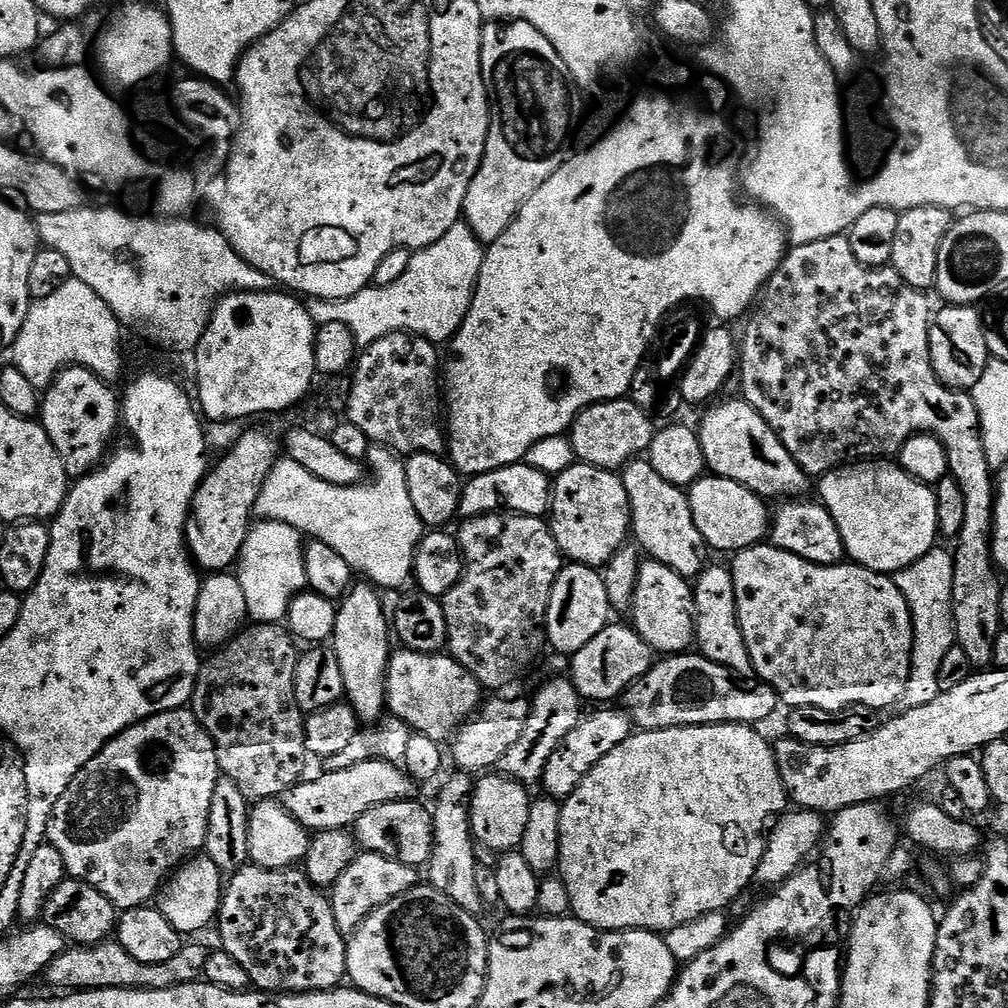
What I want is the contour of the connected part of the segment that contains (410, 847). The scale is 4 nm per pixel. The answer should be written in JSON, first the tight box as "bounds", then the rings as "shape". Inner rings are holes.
{"bounds":[354,799,432,869],"shape":[[[419,799],[386,802],[371,808],[358,817],[354,825],[357,845],[363,851],[377,852],[386,858],[394,858],[408,868],[423,869],[432,856],[432,814],[419,804]]]}

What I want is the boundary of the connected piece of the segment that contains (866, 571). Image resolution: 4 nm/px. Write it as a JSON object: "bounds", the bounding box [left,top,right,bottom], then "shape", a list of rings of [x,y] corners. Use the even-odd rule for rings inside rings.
{"bounds":[730,542,912,712],"shape":[[[761,542],[753,548],[737,552],[731,560],[730,571],[736,599],[736,617],[738,626],[742,630],[742,638],[746,642],[746,650],[750,654],[752,672],[763,683],[770,685],[776,691],[777,697],[783,703],[784,700],[788,703],[789,709],[817,708],[818,710],[842,712],[845,708],[861,707],[881,710],[880,708],[888,707],[891,709],[898,702],[898,698],[902,698],[902,690],[906,690],[906,682],[910,678],[910,666],[912,665],[912,615],[902,590],[898,590],[895,579],[891,575],[871,572],[869,568],[851,562],[811,564],[801,556],[790,554],[768,542]]]}

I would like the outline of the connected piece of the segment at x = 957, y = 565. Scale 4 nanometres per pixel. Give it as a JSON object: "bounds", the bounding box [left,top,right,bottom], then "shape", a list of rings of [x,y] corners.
{"bounds":[738,236,1002,670],"shape":[[[832,236],[828,240],[819,240],[813,244],[801,244],[793,247],[784,257],[783,265],[779,272],[772,277],[758,307],[751,313],[752,321],[744,332],[744,341],[738,344],[738,380],[740,376],[740,388],[742,399],[754,409],[778,434],[782,446],[798,462],[798,466],[809,477],[819,478],[836,468],[842,468],[849,462],[867,462],[869,460],[882,460],[892,458],[899,453],[901,446],[912,436],[927,434],[936,436],[942,442],[942,446],[948,455],[948,471],[951,479],[955,480],[960,488],[960,497],[964,500],[964,517],[962,518],[962,530],[958,537],[960,545],[954,548],[953,578],[952,578],[952,621],[956,627],[956,642],[959,648],[966,650],[966,658],[980,670],[987,669],[992,664],[994,654],[994,642],[1002,631],[1000,623],[1000,590],[1001,581],[996,581],[997,565],[992,559],[992,507],[996,504],[996,492],[994,489],[994,470],[988,465],[984,443],[980,437],[980,419],[976,403],[971,395],[964,390],[953,390],[948,385],[941,383],[932,369],[932,355],[930,354],[930,342],[928,330],[930,327],[930,312],[928,316],[928,300],[923,291],[910,288],[903,282],[893,279],[894,272],[891,267],[882,269],[863,268],[854,258],[847,239],[844,236]]]}

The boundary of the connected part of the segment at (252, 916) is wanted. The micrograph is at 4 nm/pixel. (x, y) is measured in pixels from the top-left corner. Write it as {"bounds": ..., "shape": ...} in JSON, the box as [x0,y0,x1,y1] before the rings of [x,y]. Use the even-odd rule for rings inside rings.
{"bounds":[218,866,348,994],"shape":[[[245,866],[239,872],[231,873],[229,882],[222,892],[220,902],[220,910],[218,913],[218,925],[220,924],[220,940],[223,951],[230,954],[230,958],[234,958],[234,962],[238,962],[238,966],[242,966],[242,970],[246,970],[248,975],[248,983],[253,989],[261,992],[270,992],[273,994],[295,994],[297,992],[330,992],[341,987],[340,983],[345,983],[348,967],[346,966],[346,958],[348,957],[348,945],[346,943],[345,933],[338,930],[338,924],[334,922],[334,914],[332,913],[331,899],[321,889],[313,888],[308,880],[308,875],[299,867],[291,868],[258,868],[255,866]]]}

